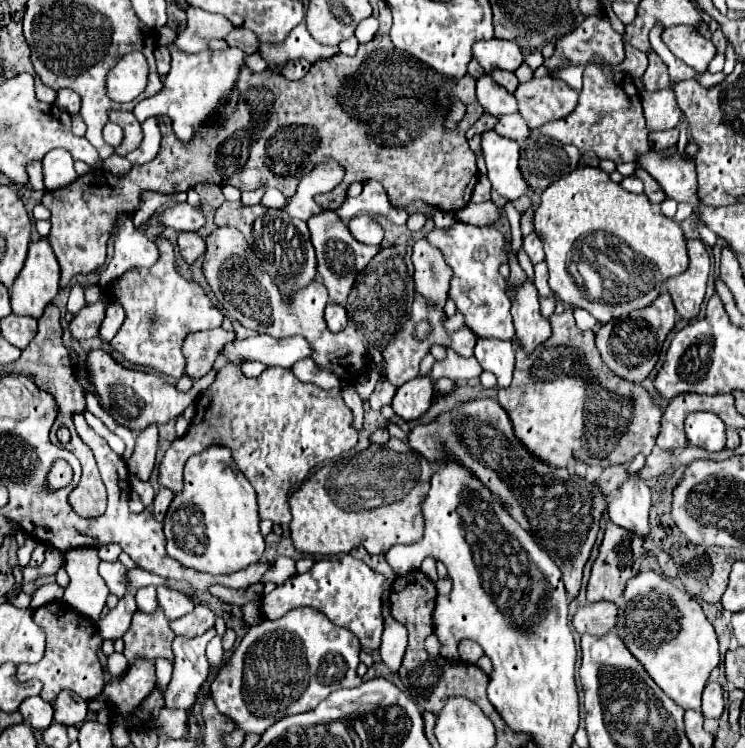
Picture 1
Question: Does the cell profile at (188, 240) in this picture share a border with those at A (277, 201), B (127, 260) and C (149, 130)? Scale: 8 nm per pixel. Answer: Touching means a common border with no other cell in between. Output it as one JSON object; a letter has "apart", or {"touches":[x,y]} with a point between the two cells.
{"A":"apart","B":"apart","C":"apart"}

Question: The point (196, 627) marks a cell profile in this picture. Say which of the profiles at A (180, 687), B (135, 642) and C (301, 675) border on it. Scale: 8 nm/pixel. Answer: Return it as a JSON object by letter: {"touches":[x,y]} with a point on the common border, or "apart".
{"A":{"touches":[196,636]},"B":{"touches":[171,629]},"C":"apart"}

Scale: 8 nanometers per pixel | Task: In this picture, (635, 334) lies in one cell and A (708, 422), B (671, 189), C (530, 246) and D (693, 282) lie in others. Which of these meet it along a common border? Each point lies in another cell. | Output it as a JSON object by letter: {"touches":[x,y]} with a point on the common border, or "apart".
{"A":"apart","B":"apart","C":"apart","D":{"touches":[672,301]}}

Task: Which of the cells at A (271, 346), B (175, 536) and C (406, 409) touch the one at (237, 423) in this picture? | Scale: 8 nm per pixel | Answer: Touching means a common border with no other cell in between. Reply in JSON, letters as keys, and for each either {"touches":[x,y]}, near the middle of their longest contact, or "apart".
{"A":{"touches":[280,366]},"B":{"touches":[236,467]},"C":"apart"}

